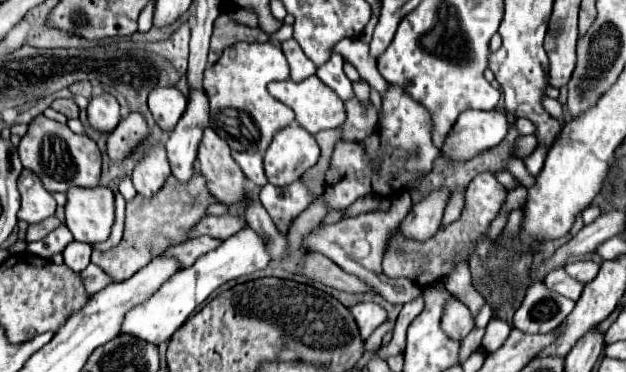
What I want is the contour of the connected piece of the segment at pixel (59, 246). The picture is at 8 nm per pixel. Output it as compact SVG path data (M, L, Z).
M60 225L60 227L54 229L46 239L36 241L36 243L28 243L26 249L28 249L32 255L38 255L38 257L42 257L42 259L50 259L50 257L56 255L56 253L62 253L62 251L66 249L66 245L72 243L72 241L74 241L74 237L72 237L72 233L68 231L68 227L66 227L66 225Z

